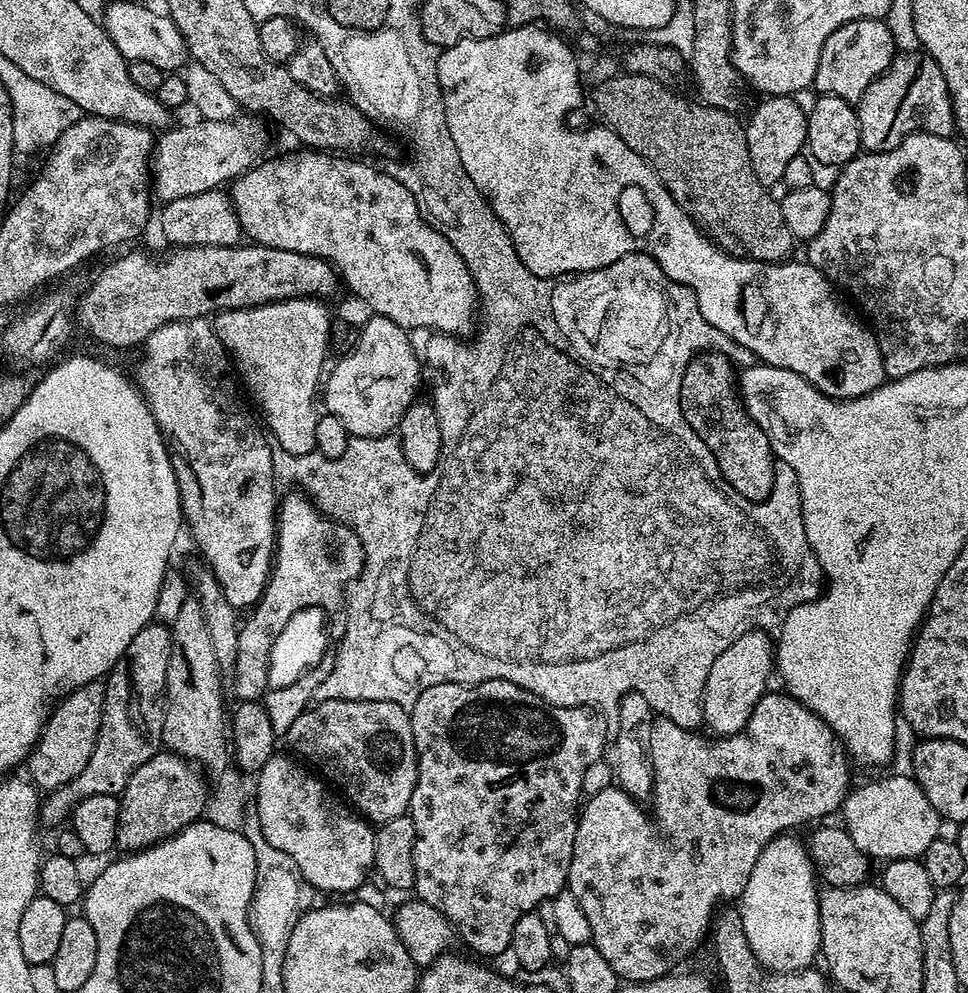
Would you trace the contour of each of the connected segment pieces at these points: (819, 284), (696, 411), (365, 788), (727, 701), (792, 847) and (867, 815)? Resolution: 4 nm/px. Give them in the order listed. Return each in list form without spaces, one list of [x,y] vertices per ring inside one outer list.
[[[749,260],[748,261],[748,292],[740,292],[740,316],[707,316],[706,322],[712,323],[717,333],[729,336],[732,340],[737,340],[744,348],[749,348],[753,352],[753,357],[759,358],[765,364],[772,364],[776,368],[785,368],[794,374],[798,374],[802,378],[806,378],[812,385],[819,390],[825,392],[828,396],[835,396],[838,400],[853,400],[855,396],[864,396],[868,392],[872,392],[875,388],[879,388],[885,383],[884,375],[884,355],[880,353],[880,342],[877,333],[873,331],[867,323],[859,324],[850,313],[844,309],[844,304],[838,297],[832,293],[834,289],[833,281],[829,280],[827,275],[819,268],[813,268],[807,262],[801,264],[792,264],[793,262],[773,262],[770,260]]]
[[[714,351],[700,352],[686,366],[680,405],[686,422],[690,422],[693,430],[704,439],[714,454],[724,481],[748,500],[763,502],[776,486],[778,456],[774,451],[774,441],[763,427],[760,429],[752,421],[751,414],[744,409],[746,404],[738,391],[738,376],[735,371],[732,373],[731,362],[722,353]]]
[[[320,700],[294,718],[286,743],[297,757],[305,756],[313,769],[320,768],[316,770],[325,781],[336,783],[369,821],[381,825],[390,818],[409,815],[416,785],[416,739],[409,709],[401,704]]]
[[[767,631],[743,632],[710,666],[704,687],[702,720],[713,728],[717,737],[735,736],[744,731],[752,711],[769,691],[768,679],[774,676],[774,640]]]
[[[781,834],[772,839],[762,850],[758,862],[754,862],[750,882],[746,882],[746,890],[738,901],[738,911],[750,948],[761,967],[769,973],[798,972],[809,967],[815,956],[817,959],[821,955],[820,898],[816,880],[818,884],[818,876],[807,847],[801,841],[799,844],[792,834]]]
[[[906,774],[851,789],[842,805],[843,816],[845,831],[855,845],[869,857],[881,860],[921,857],[930,842],[939,837],[938,828],[942,825],[919,781]]]

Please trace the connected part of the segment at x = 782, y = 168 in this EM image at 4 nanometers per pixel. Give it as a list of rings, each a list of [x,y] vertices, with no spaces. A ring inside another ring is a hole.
[[[768,96],[752,112],[752,117],[746,120],[744,133],[746,142],[750,146],[750,166],[754,166],[754,174],[758,182],[766,186],[779,185],[786,174],[786,166],[795,156],[801,155],[805,151],[808,143],[808,112],[800,109],[799,99],[792,96]]]

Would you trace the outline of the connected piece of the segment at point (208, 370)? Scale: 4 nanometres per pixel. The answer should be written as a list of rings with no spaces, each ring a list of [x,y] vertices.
[[[207,319],[187,322],[175,320],[164,324],[148,336],[142,345],[142,351],[144,357],[136,368],[135,379],[148,401],[148,409],[152,411],[160,431],[170,438],[173,445],[176,443],[181,454],[188,459],[188,468],[200,487],[200,504],[212,523],[205,526],[204,537],[200,540],[200,548],[208,559],[207,567],[216,575],[216,581],[222,586],[224,596],[230,604],[237,610],[251,609],[264,593],[274,563],[278,496],[276,500],[273,445],[267,435],[264,437],[260,433],[251,410],[244,405],[244,400],[236,389],[237,377],[230,363],[230,353],[218,338],[215,327]]]

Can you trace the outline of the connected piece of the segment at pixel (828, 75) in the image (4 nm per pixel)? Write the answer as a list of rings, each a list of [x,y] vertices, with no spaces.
[[[880,18],[855,20],[849,24],[843,24],[838,30],[834,30],[834,34],[830,34],[830,38],[826,38],[826,42],[822,46],[822,54],[818,58],[818,70],[814,81],[817,93],[837,96],[853,102],[859,101],[860,95],[870,86],[870,82],[874,82],[891,66],[892,58],[898,52],[896,40],[884,23],[885,21]]]

